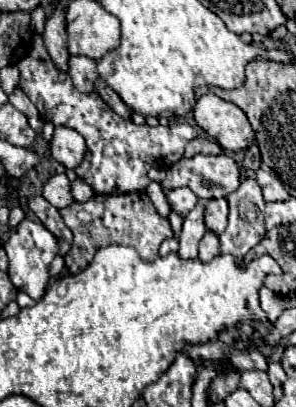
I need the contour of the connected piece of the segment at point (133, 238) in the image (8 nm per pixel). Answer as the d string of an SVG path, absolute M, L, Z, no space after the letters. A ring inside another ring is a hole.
M133 191L123 195L95 195L85 203L73 201L69 207L61 209L61 217L63 217L63 223L73 231L73 245L71 245L71 251L65 255L65 267L73 275L91 263L99 247L105 247L111 243L129 245L137 249L137 253L145 261L153 261L159 255L159 245L163 243L163 239L173 237L169 219L161 217L155 211L145 191Z

